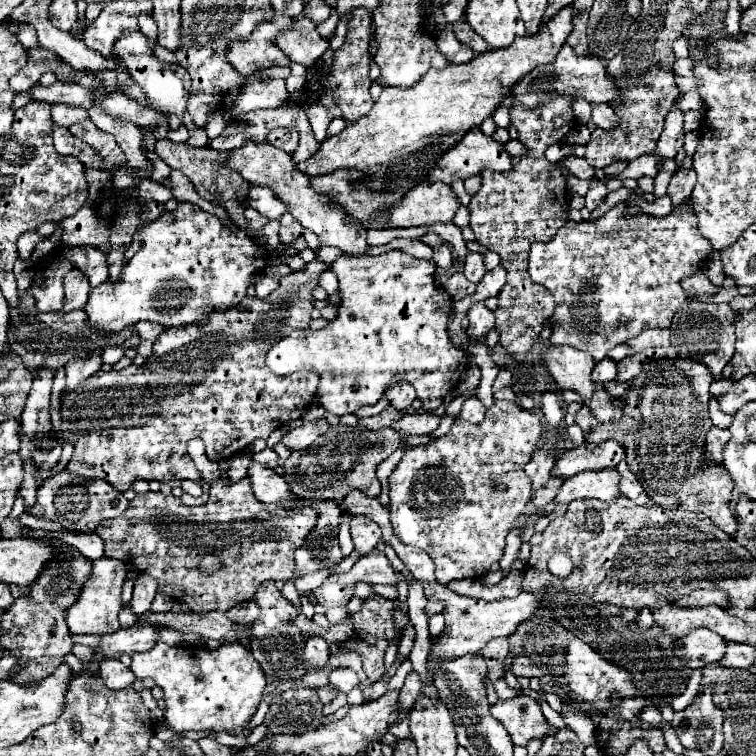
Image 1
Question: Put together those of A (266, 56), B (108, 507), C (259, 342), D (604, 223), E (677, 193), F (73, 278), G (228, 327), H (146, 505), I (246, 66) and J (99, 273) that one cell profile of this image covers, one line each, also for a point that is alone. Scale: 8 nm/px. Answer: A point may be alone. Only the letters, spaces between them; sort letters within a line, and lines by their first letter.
A I
B
C G
D
E
F
H
J

